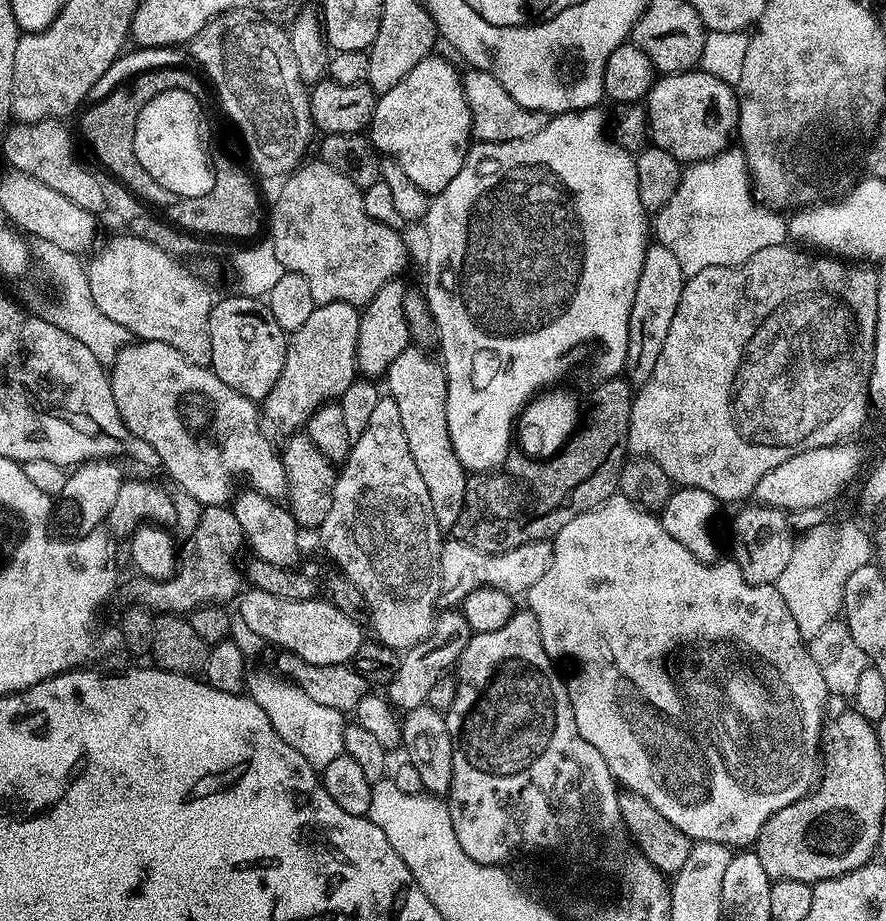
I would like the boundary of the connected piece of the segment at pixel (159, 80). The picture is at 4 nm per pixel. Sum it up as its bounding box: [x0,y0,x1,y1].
[80,68,200,205]

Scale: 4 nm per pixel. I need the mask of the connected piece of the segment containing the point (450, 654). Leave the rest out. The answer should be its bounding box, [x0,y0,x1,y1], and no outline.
[386,611,474,710]

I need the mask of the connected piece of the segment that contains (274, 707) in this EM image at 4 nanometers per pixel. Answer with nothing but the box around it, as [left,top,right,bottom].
[247,672,345,770]

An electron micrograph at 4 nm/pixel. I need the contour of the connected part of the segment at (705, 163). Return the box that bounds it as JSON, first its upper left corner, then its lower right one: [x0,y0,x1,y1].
[654,150,789,278]

